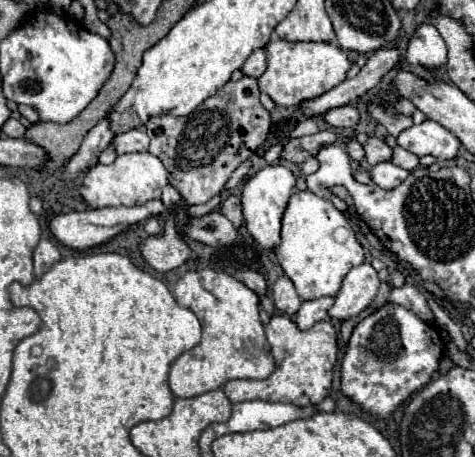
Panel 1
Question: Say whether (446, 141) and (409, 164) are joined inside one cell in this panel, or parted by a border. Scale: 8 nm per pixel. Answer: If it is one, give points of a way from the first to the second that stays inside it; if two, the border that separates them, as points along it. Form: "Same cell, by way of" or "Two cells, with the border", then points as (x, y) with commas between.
Two cells, with the border (396, 138), (398, 144), (402, 146), (402, 148), (409, 150), (410, 152), (412, 152), (412, 154), (416, 154), (416, 156), (419, 157)

